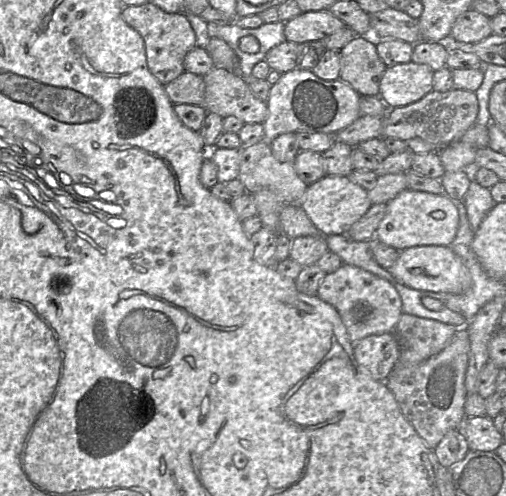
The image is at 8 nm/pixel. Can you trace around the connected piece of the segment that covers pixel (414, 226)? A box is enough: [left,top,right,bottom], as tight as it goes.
[375,189,459,251]

